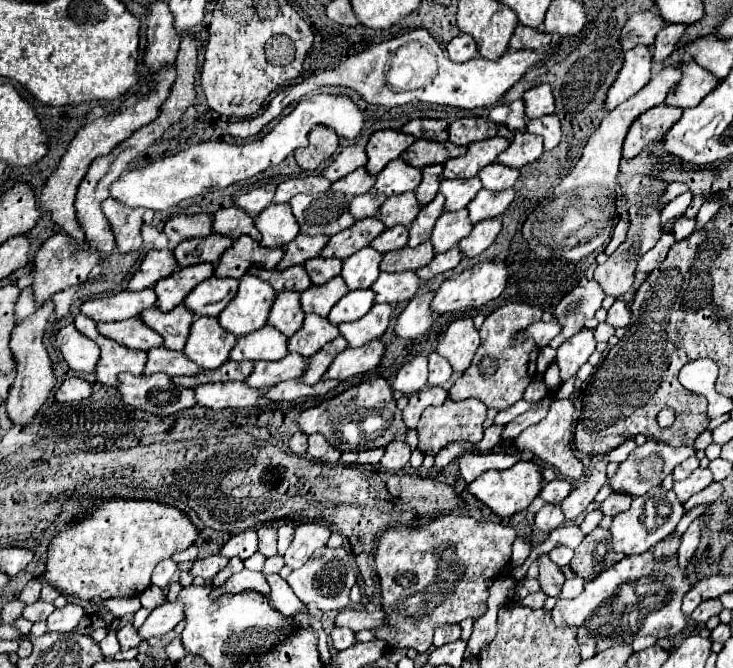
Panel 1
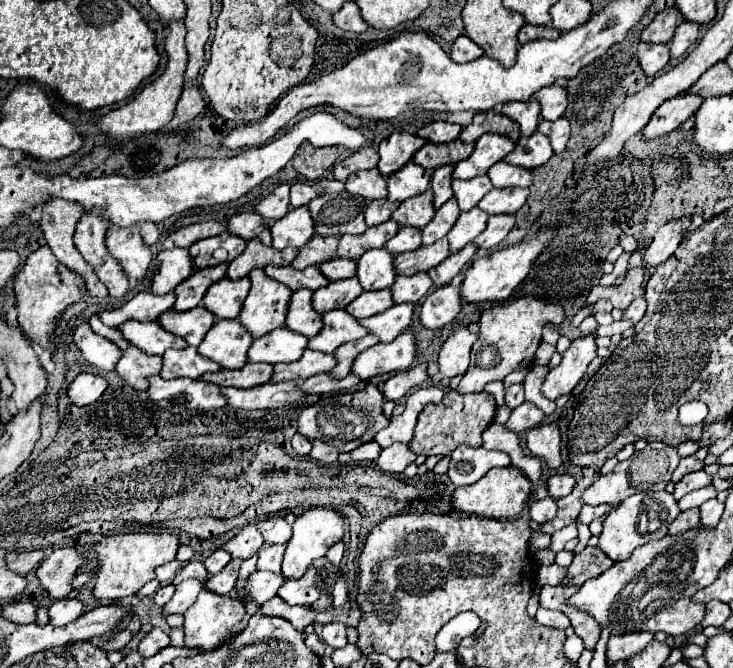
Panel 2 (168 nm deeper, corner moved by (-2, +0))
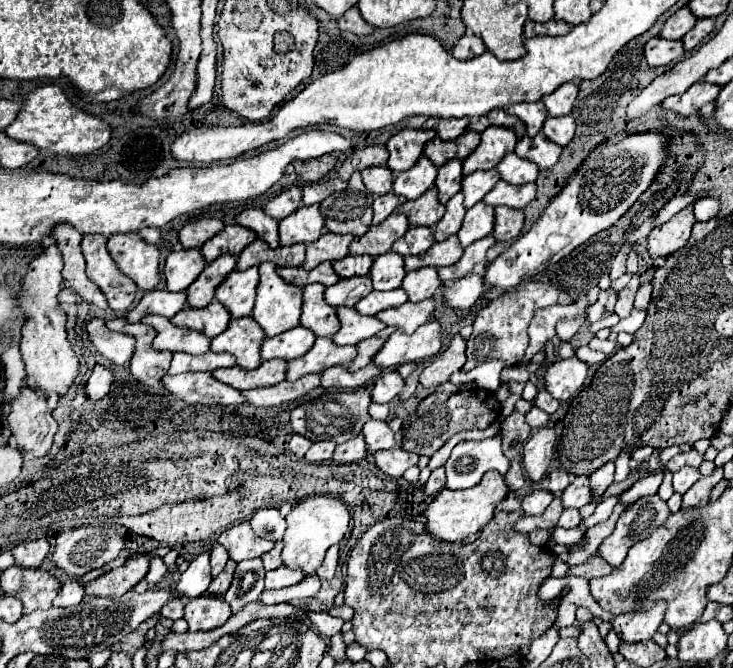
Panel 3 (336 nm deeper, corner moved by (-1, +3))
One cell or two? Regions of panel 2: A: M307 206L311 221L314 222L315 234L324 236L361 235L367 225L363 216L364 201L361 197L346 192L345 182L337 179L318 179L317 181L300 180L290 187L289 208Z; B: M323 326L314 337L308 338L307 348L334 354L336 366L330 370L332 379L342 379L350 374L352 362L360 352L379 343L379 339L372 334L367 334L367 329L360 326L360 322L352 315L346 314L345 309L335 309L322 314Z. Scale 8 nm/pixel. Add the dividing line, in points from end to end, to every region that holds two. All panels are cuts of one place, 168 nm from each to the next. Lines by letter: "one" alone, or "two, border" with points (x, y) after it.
A: two, border (344, 190), (315, 196), (307, 205)
B: two, border (367, 334), (355, 340), (343, 342), (333, 351), (334, 353)

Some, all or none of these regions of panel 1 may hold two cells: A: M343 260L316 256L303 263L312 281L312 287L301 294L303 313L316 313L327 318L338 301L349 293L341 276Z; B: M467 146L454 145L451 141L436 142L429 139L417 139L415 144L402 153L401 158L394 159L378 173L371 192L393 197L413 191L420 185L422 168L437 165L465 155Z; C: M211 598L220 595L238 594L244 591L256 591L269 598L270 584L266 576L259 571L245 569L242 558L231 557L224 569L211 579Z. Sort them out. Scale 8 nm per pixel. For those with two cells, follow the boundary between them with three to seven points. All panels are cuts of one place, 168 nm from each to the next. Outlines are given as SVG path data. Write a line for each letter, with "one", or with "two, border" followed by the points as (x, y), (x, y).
A: two, border (340, 276), (336, 275), (322, 284), (312, 284)
B: two, border (400, 158), (411, 164), (421, 169)
C: two, border (244, 569), (232, 574), (220, 586), (212, 588)

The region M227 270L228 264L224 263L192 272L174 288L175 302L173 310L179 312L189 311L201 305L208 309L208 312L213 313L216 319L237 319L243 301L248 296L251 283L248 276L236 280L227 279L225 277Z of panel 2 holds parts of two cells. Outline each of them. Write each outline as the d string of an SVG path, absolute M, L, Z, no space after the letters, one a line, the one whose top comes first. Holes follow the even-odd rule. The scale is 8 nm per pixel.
M224 263L192 272L174 288L175 302L173 310L179 312L189 311L201 305L208 287L225 277L227 270L228 264Z
M248 276L236 280L223 277L208 287L201 306L213 313L216 319L237 319L250 286Z

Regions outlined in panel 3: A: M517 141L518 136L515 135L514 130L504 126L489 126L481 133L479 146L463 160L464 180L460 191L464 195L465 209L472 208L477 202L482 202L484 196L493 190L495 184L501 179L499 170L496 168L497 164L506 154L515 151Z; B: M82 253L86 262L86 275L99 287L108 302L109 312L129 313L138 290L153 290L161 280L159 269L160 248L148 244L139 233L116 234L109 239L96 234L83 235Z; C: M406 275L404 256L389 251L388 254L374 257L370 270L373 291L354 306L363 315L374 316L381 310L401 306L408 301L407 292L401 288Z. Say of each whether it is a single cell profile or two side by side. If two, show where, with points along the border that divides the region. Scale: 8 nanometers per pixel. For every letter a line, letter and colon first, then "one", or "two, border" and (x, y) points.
A: two, border (495, 168), (472, 171), (464, 176)
B: two, border (107, 239), (106, 247), (108, 254), (138, 289)
C: two, border (400, 287), (388, 290), (373, 290)

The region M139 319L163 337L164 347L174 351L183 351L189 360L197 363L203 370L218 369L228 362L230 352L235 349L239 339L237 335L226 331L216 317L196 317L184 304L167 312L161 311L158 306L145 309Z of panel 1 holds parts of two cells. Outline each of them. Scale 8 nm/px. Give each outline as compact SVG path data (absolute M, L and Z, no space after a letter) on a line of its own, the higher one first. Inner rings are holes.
M184 304L167 312L161 311L158 306L154 306L142 311L139 317L150 329L163 337L164 347L174 351L184 350L195 318L192 310L185 307Z
M200 316L193 321L183 352L203 370L218 369L230 360L230 352L235 349L238 339L237 335L226 331L216 317Z

